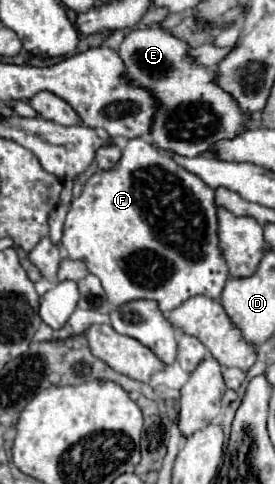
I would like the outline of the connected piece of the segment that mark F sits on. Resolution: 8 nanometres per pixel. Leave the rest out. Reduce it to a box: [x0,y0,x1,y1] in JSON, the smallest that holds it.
[62,138,228,314]

